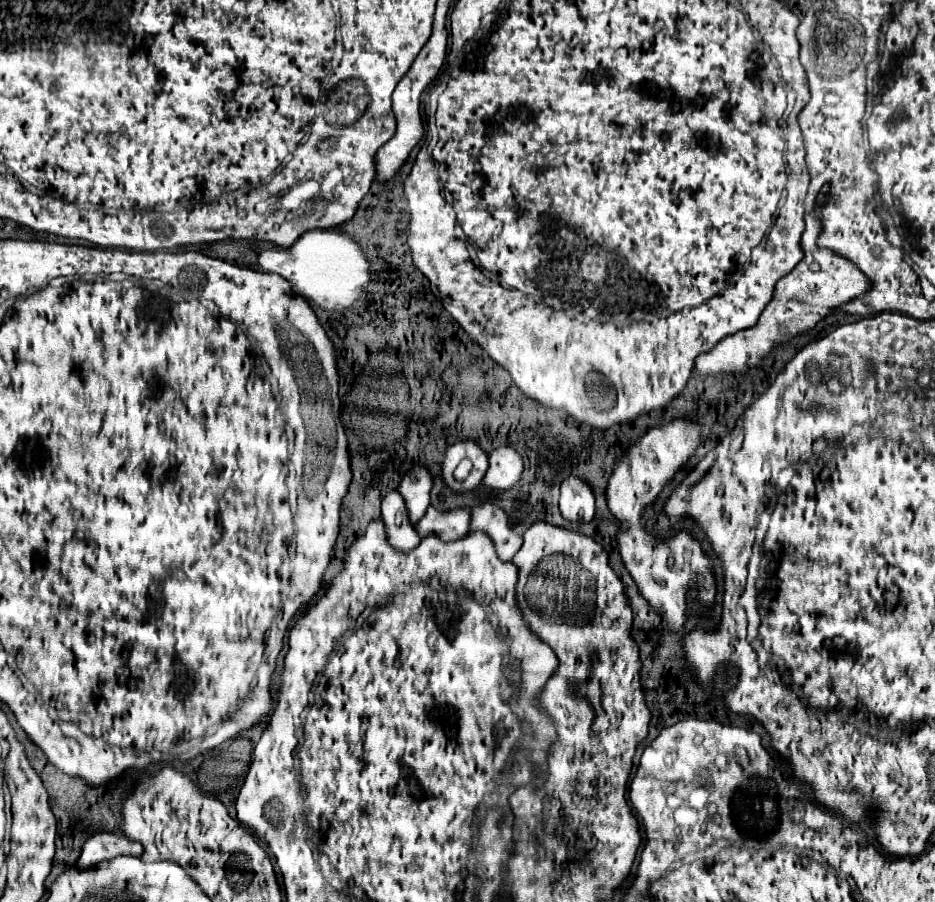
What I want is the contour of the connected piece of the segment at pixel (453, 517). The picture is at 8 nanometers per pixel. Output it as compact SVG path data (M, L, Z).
M428 507L426 515L414 525L420 537L436 535L442 541L456 541L468 535L468 509L454 511L438 511L436 507Z

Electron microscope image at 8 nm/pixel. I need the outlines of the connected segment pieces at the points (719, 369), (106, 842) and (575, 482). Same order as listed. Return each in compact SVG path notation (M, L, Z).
M806 215L806 231L802 235L804 259L798 263L796 269L792 269L776 283L772 301L764 307L758 323L752 329L744 329L740 333L722 339L722 343L718 343L712 351L696 359L696 371L694 371L696 375L720 375L728 371L746 371L750 367L756 367L760 359L768 355L774 347L778 347L780 343L792 339L802 331L812 329L840 303L848 303L848 299L854 299L856 295L868 291L870 283L864 275L860 275L858 267L852 267L852 263L848 263L846 259L840 259L830 251L816 247L818 233L820 233L820 221L814 215Z
M96 833L96 835L88 837L88 841L82 845L80 857L76 859L74 867L88 869L96 861L112 859L112 857L118 857L118 855L140 857L142 851L144 849L142 849L140 843L130 841L124 835L118 835L118 833Z
M566 477L560 485L560 513L570 523L590 523L594 519L594 493L578 477Z

